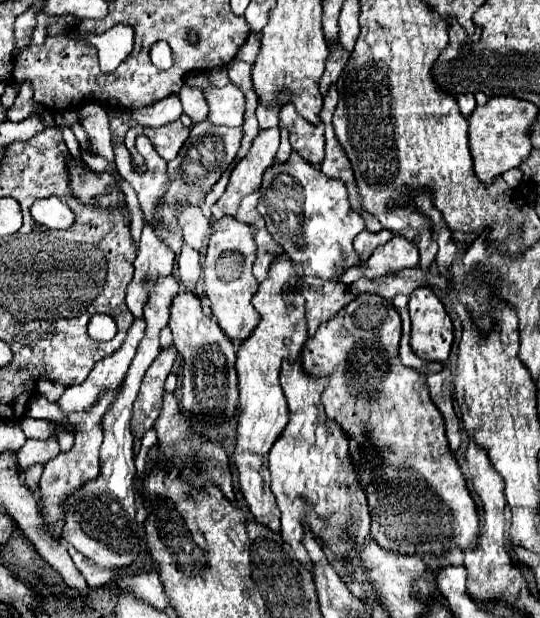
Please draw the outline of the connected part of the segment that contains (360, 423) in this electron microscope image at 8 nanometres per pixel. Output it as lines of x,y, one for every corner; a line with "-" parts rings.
359,294
355,296
353,302
349,302
337,316
335,320
329,320
327,324
321,324
317,328
317,332
307,338
303,350
301,350
301,364
305,368
305,372
313,374
313,376
329,376
329,386
323,390
321,394
321,402
325,406
325,412
331,420
335,420
345,432
349,432
359,444
363,442
363,436
371,436
375,448
379,450
379,460
383,460
383,480
373,480
367,486
367,500
369,500
369,512
371,512
371,534
375,534
375,540
379,540
379,544
383,548
391,548
391,552
411,552
411,554
441,554
445,552
445,548
475,548
477,544
477,536
479,536
479,520
477,520
477,510
475,504
465,488
465,478
449,450
447,438
445,438
445,426
443,426
443,416
439,416
439,410
435,408
435,404
429,398
429,390
427,390
427,382
425,376
421,372
415,372
413,368
407,368
401,364
397,348
399,348
399,340
401,340
401,316
397,312
397,308
393,306
391,300
385,300
379,294

